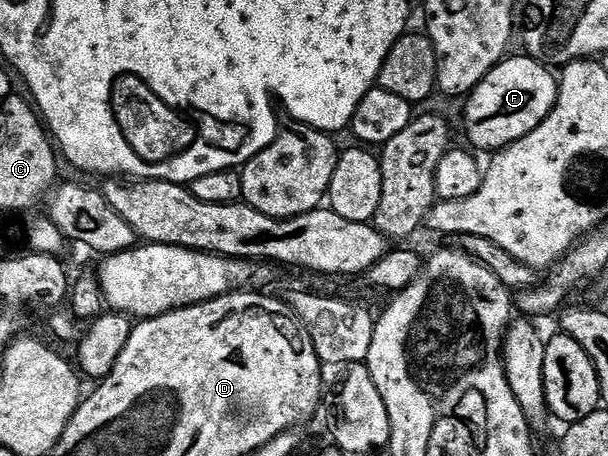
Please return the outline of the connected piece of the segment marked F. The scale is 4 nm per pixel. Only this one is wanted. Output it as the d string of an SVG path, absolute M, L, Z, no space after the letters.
M511 55L503 59L466 98L463 123L470 143L481 151L496 153L505 150L517 140L525 139L549 116L551 109L557 103L558 82L558 78L550 68L528 55L522 57Z

